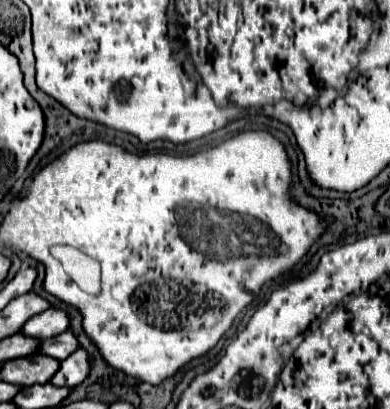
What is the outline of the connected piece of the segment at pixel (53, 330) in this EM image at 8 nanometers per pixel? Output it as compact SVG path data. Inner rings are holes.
M48 308L48 312L42 312L40 316L34 316L34 320L28 320L24 324L22 334L32 336L32 338L52 338L58 336L60 332L66 332L70 328L70 316L62 308Z

